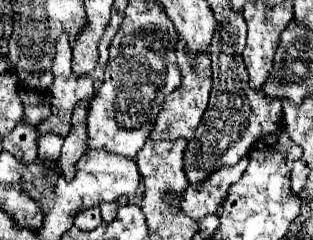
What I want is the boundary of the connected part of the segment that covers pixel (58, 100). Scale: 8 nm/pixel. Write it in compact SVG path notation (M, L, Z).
M62 33L56 41L56 55L50 73L54 77L54 83L48 87L52 115L48 117L48 121L40 123L38 135L56 133L60 137L66 137L70 131L74 105L82 99L94 97L92 77L72 73L72 43L66 33Z

